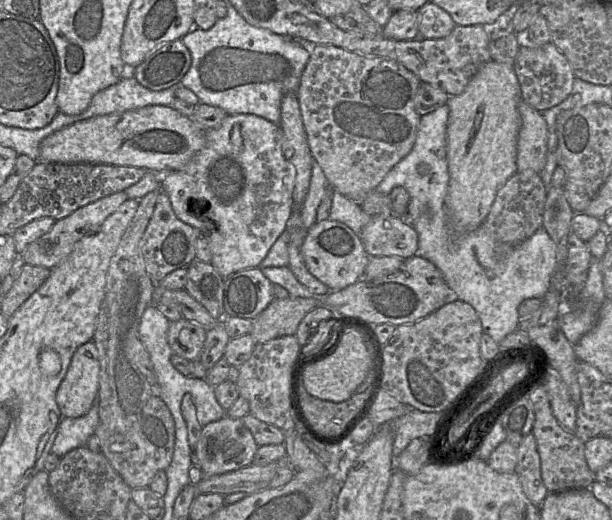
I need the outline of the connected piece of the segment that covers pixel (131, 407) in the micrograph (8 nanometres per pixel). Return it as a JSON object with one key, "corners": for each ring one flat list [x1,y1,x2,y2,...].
{"corners":[[152,191,138,200,139,207,111,259,106,278,105,296,100,307,93,336,99,353,100,375,98,413,100,422,118,434,137,421,142,409,154,394,154,388,129,359,129,349,139,339,138,329,145,309,152,302,155,282,145,269,141,239,153,214,159,191]]}

